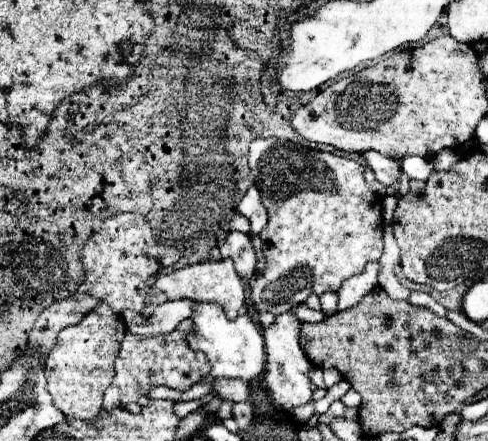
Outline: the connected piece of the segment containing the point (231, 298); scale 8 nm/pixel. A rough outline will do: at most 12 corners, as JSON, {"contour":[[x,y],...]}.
{"contour":[[233,261],[159,275],[167,299],[217,303],[229,319],[245,305]]}

